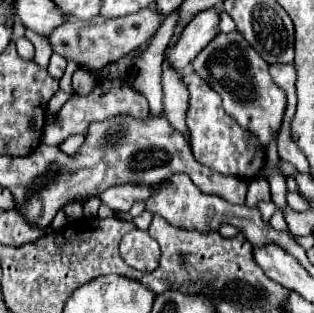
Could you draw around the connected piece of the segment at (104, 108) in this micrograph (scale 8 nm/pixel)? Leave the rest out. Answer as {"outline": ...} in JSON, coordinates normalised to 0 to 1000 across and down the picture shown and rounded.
{"outline":[[[322,259],[309,272],[315,304],[283,304],[283,310],[226,310],[188,355],[182,387],[162,399],[143,399],[137,419],[137,457],[143,463],[182,463],[194,450],[207,450],[220,431],[232,425],[277,425],[283,393],[296,387],[334,387],[360,367],[417,367],[417,374],[443,374],[462,380],[468,374],[468,316],[436,297],[411,265],[373,265],[373,259]]]}

